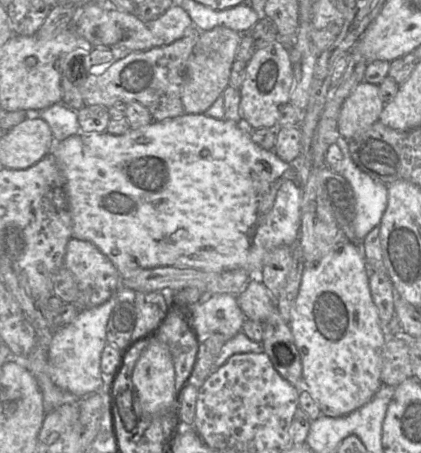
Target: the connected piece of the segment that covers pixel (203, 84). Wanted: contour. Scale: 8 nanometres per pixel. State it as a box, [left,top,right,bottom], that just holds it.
[181,26,241,114]

